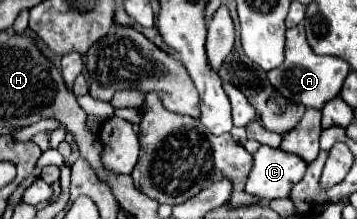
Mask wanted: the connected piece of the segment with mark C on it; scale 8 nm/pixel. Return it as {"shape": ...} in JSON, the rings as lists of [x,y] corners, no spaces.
{"shape":[[[262,145],[254,153],[254,165],[246,183],[246,193],[262,197],[266,203],[288,197],[294,183],[304,177],[306,163],[282,149]]]}

